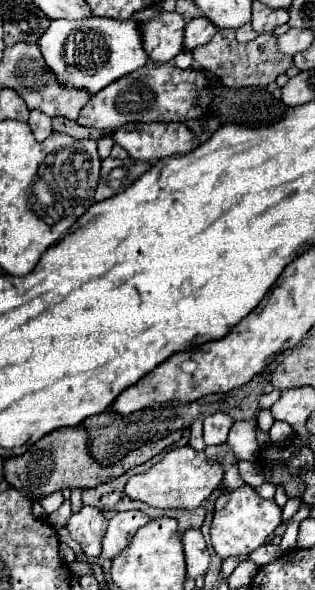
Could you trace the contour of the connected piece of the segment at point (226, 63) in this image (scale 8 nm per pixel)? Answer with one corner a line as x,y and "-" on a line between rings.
220,29
210,43
196,47
192,51
194,61
200,63
206,71
214,73
226,87
268,87
276,81
278,75
286,73
294,65
292,55
282,55
272,33
262,33
250,43
238,43
234,29

